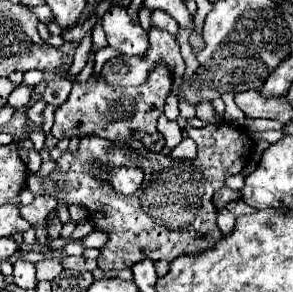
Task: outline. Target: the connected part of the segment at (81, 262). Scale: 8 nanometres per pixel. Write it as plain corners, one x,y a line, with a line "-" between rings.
69,256
63,262
63,268
73,268
73,270
81,270
81,272
93,272
97,270
97,260
89,260
85,256

